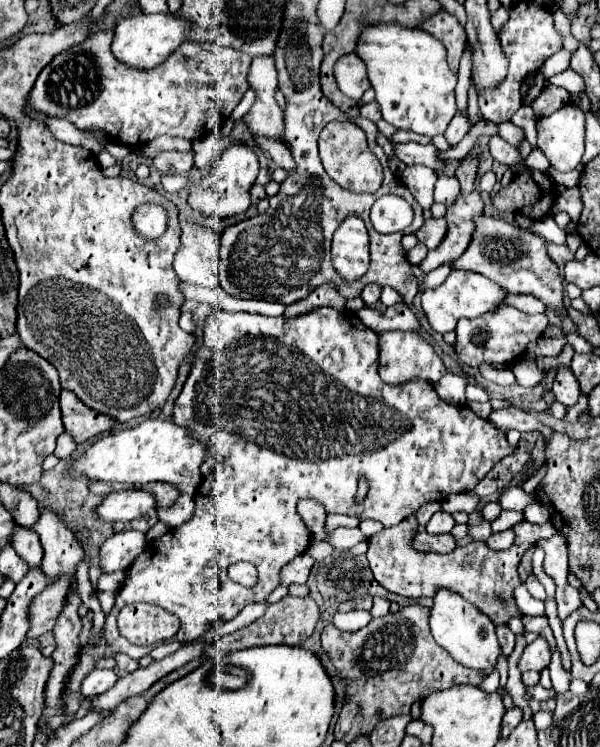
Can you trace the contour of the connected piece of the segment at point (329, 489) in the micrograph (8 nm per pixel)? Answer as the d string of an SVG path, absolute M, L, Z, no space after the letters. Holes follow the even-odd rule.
M321 306L321 308L315 308L315 310L307 312L307 314L293 316L293 318L285 318L285 316L271 318L271 316L263 316L263 314L215 310L213 314L209 314L205 318L205 324L203 324L203 342L201 342L199 350L193 356L189 378L187 378L187 382L185 382L179 398L175 400L175 406L173 406L173 422L179 424L179 426L185 426L187 430L191 430L191 434L205 434L207 444L211 442L211 434L213 434L213 438L215 438L213 442L215 442L215 448L217 448L217 456L219 456L221 466L215 468L211 474L207 474L203 478L203 482L201 482L201 486L199 486L199 490L195 494L195 512L193 512L191 520L187 520L185 524L173 528L165 536L147 542L145 550L131 564L131 568L127 572L127 578L125 578L125 584L123 584L123 588L117 594L117 602L115 602L111 614L105 620L105 640L107 640L107 646L101 646L101 648L95 648L95 650L89 650L89 646L83 646L79 664L73 668L73 672L69 676L71 680L67 682L67 690L65 690L65 710L67 710L65 714L75 714L79 710L81 700L83 700L83 696L79 692L79 684L81 684L83 676L93 668L95 660L99 660L101 656L113 656L115 652L125 652L131 658L139 660L141 656L145 656L145 654L149 654L153 650L153 646L137 646L137 644L131 644L125 636L119 634L117 614L119 614L119 610L125 604L149 602L149 604L167 608L169 612L177 614L179 620L181 620L181 630L175 634L175 640L179 640L181 644L187 644L187 642L197 640L199 636L203 636L207 630L217 628L217 626L229 622L247 604L251 604L251 602L265 602L267 596L279 586L279 572L281 572L281 568L285 564L289 564L295 556L303 554L309 548L309 546L303 546L303 520L299 518L299 514L295 510L295 506L297 506L297 502L301 498L311 498L311 500L321 502L327 512L349 514L349 516L355 516L359 520L365 520L365 518L379 520L383 526L389 528L389 526L395 526L395 524L403 522L407 516L413 516L423 504L443 502L453 492L471 492L501 458L513 454L513 448L507 444L505 434L501 430L497 430L489 420L479 418L469 406L447 404L445 400L441 400L429 380L415 378L415 380L407 380L403 384L391 386L391 384L387 384L387 382L381 380L377 368L379 368L379 334L377 332L371 332L371 328L367 328L359 320L359 316L355 312L349 312L349 310L337 310L337 308L331 308L331 306ZM359 478L365 478L369 482L369 492L363 498L363 502L357 502L355 500ZM241 560L251 562L257 568L257 572L259 572L259 582L253 588L247 588L243 584L237 584L237 582L233 582L227 576L227 568L231 564L235 564L235 562L241 562Z

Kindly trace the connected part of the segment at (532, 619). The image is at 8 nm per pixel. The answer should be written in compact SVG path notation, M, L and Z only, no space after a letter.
M546 615L543 616L524 616L522 622L526 632L535 632L539 636L543 636L549 644L555 642L553 632L549 628L549 622Z

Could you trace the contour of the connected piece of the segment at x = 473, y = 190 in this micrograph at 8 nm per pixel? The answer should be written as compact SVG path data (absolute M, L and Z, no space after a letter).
M467 154L461 160L459 168L457 168L457 178L461 182L461 194L455 200L455 204L447 208L447 214L445 214L445 220L449 224L449 232L447 232L445 240L441 242L441 246L437 250L431 250L427 254L427 258L421 262L421 270L423 272L429 272L429 270L437 268L443 262L459 258L463 254L463 250L467 250L467 244L471 244L471 232L475 232L475 216L483 214L483 200L479 198L479 192L477 192L477 186L475 186L475 172L477 172L477 158Z

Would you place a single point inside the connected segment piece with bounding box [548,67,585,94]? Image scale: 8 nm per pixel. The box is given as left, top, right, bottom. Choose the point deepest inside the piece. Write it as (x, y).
(569, 79)

